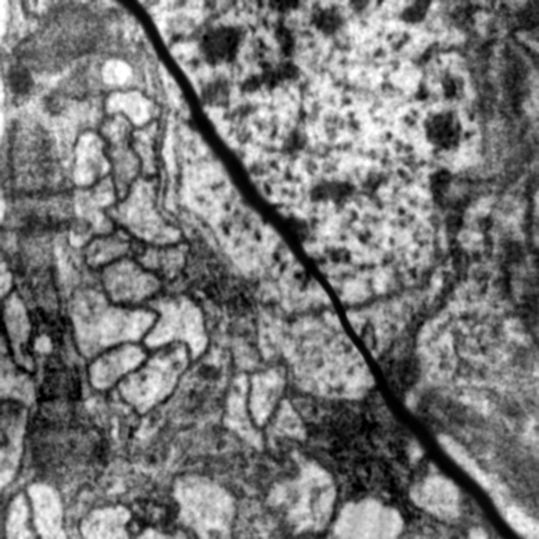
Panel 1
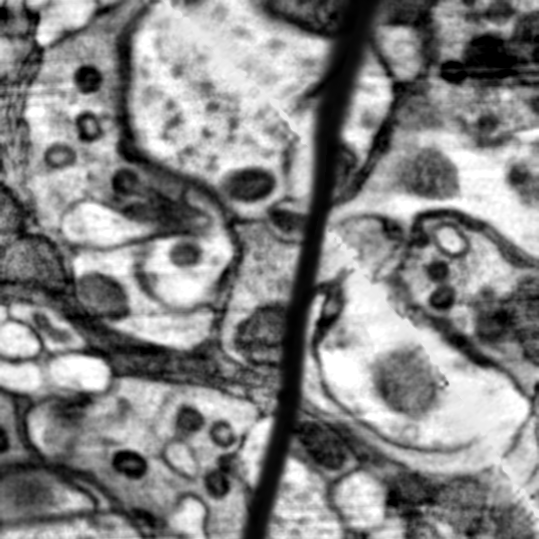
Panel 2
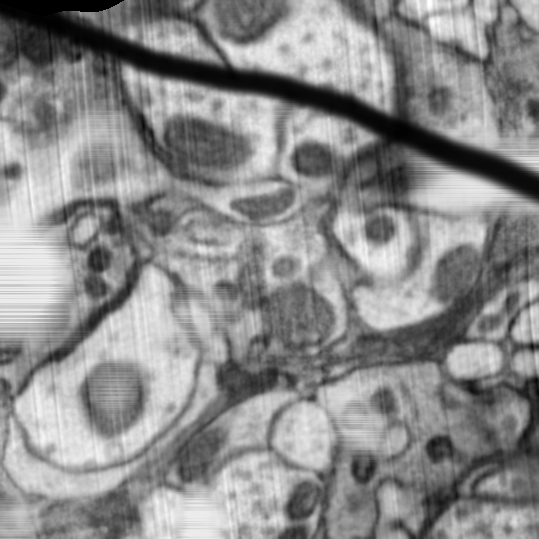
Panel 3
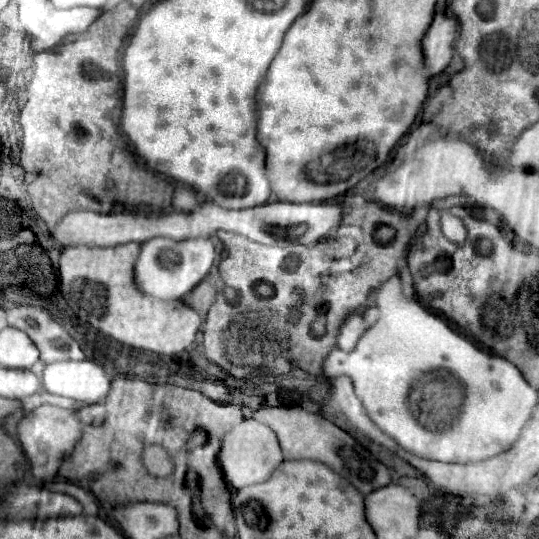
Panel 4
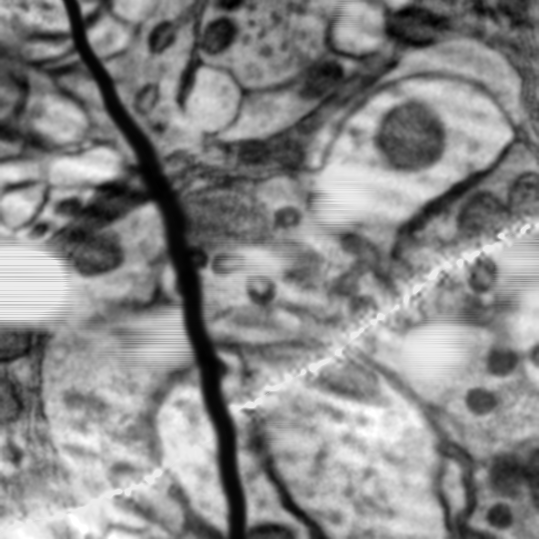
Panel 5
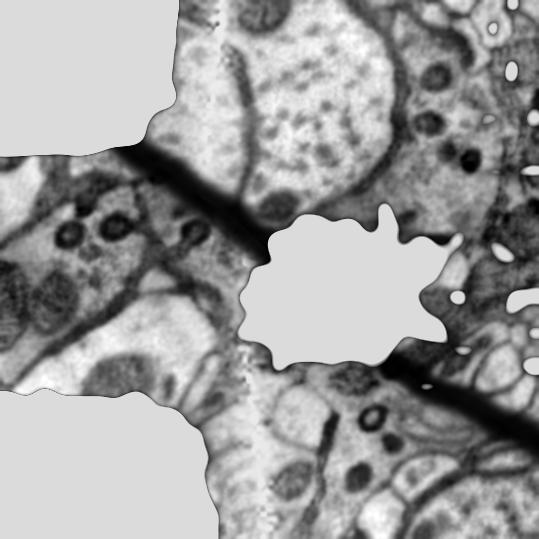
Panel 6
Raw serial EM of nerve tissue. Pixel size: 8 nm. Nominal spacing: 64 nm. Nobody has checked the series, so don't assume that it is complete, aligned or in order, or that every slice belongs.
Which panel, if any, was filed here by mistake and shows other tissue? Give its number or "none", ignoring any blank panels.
1

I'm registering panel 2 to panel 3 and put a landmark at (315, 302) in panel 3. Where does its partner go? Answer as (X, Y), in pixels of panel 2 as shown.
(256, 323)

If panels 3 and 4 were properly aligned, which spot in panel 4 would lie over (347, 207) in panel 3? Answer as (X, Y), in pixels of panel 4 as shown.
(199, 235)

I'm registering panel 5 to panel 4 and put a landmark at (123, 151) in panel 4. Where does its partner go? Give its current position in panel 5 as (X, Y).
(146, 394)

